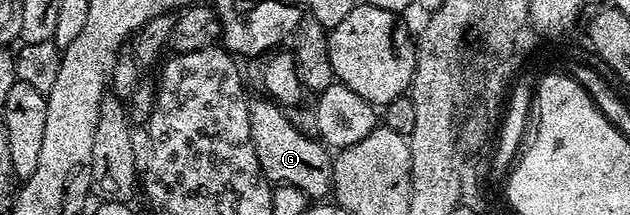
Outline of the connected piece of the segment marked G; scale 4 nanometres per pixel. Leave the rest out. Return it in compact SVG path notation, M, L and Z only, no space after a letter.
M272 99L253 100L249 106L251 142L263 174L273 184L299 186L310 198L325 198L333 190L333 156L320 139L310 138L292 124L286 109Z

